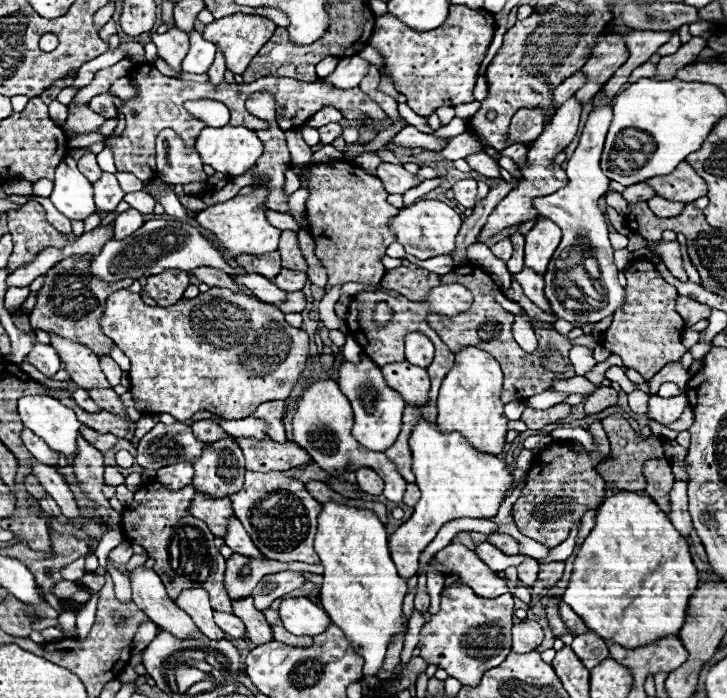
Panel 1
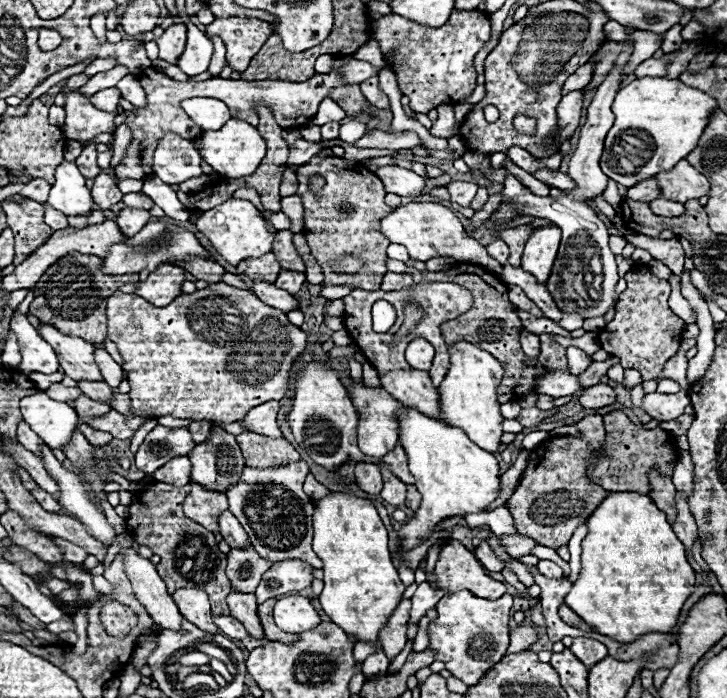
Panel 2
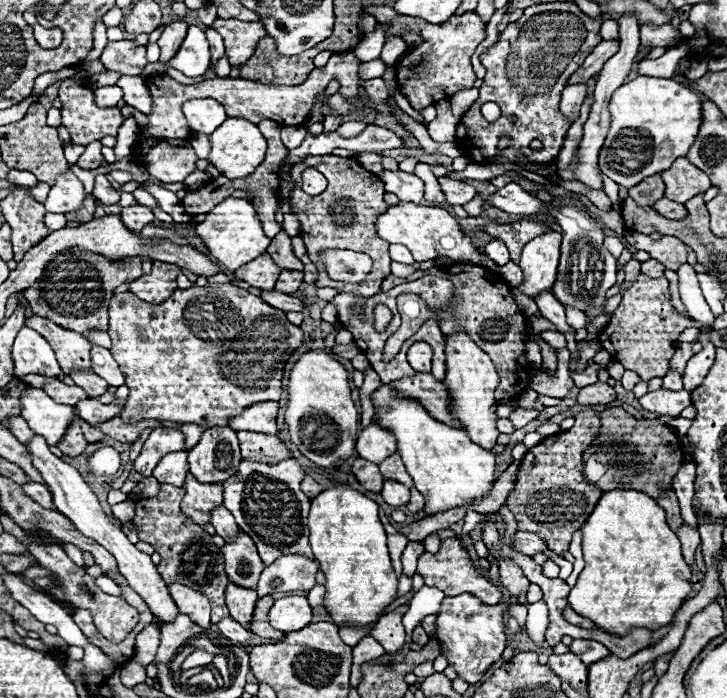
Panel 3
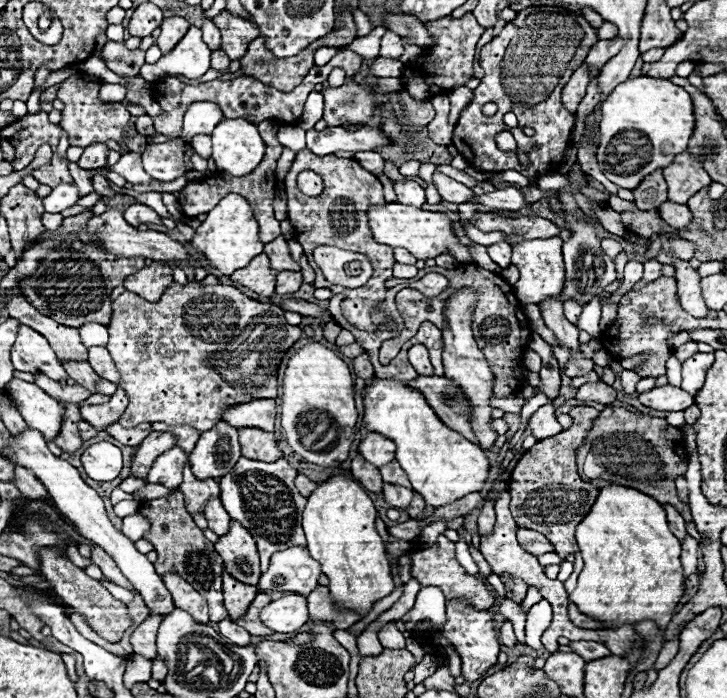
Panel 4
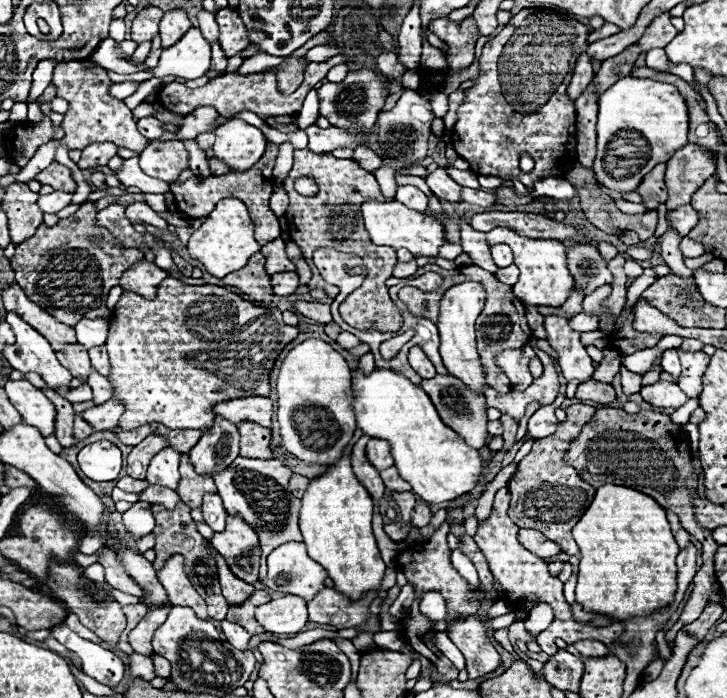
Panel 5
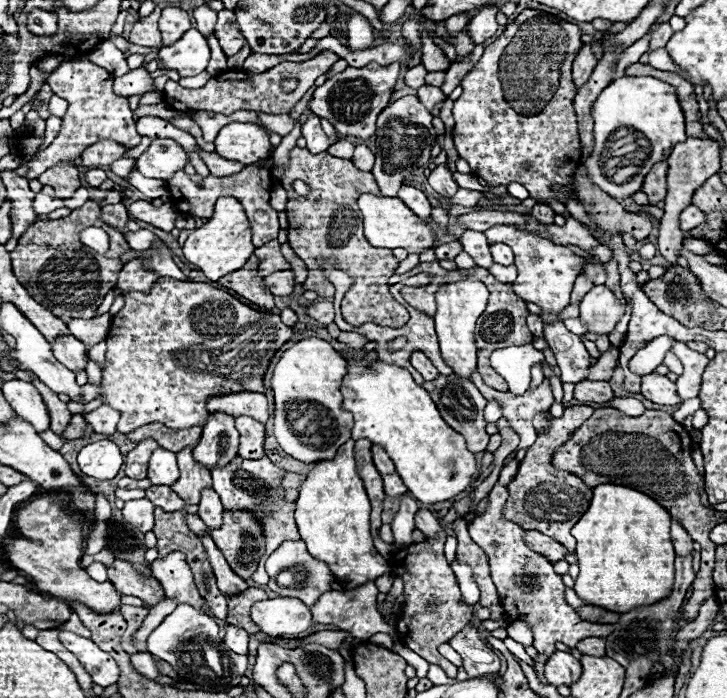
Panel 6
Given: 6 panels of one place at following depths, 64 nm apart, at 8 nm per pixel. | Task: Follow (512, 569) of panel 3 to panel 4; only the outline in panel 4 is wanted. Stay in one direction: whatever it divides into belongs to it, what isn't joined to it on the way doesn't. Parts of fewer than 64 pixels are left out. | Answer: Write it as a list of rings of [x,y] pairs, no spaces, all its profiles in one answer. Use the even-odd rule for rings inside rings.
[[[506,578],[504,584],[506,584],[506,598],[510,598],[514,602],[522,602],[524,600],[524,596],[526,596],[526,584],[522,580],[508,582],[508,578]]]

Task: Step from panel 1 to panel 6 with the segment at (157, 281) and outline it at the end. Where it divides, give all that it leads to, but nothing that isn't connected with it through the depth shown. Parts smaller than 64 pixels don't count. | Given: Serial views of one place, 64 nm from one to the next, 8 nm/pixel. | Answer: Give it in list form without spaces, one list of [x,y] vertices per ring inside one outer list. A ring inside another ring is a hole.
[[[134,258],[132,262],[124,264],[124,268],[120,270],[116,288],[120,288],[122,294],[126,294],[126,292],[150,292],[152,284],[154,284],[156,280],[158,280],[158,276],[146,272],[146,270],[140,266],[138,258]]]

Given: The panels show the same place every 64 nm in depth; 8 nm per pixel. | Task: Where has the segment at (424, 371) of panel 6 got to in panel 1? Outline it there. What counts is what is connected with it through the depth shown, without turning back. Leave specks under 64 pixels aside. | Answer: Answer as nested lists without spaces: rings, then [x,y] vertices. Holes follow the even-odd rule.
[[[412,332],[404,338],[406,342],[406,360],[410,364],[416,364],[420,368],[428,368],[428,364],[434,358],[434,346],[432,342],[420,334],[420,332]]]

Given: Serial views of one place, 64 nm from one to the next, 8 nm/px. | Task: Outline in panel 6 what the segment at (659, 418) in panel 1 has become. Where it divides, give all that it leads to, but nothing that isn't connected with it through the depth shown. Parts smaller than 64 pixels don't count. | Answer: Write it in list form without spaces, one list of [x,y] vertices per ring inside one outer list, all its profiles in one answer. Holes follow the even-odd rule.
[[[654,372],[644,374],[642,376],[642,394],[656,404],[664,404],[664,406],[680,404],[680,398],[676,396],[676,384],[662,374],[654,374]]]

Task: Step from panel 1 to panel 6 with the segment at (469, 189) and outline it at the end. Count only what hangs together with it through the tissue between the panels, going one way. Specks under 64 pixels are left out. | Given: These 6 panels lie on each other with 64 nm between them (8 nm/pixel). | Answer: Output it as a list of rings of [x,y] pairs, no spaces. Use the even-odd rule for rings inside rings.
[[[446,164],[436,166],[436,168],[432,170],[432,174],[428,176],[428,182],[430,182],[430,186],[432,186],[440,196],[444,196],[444,198],[454,196],[456,190],[458,190],[458,184],[454,182],[452,172],[450,172],[450,168],[448,168]]]

